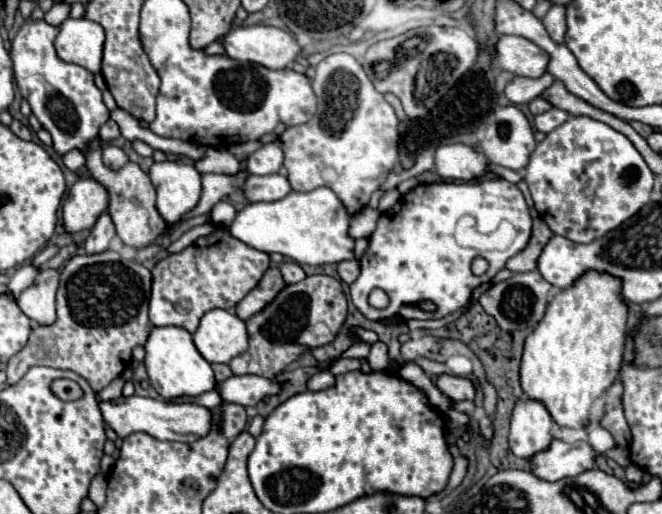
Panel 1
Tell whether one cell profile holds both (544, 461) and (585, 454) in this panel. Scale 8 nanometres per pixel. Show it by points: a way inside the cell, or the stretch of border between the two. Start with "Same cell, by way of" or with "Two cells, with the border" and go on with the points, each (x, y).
Same cell, by way of (564, 462)

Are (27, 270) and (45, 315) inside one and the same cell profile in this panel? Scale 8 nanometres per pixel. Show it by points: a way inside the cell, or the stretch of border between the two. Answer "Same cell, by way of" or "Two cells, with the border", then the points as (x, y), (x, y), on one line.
Two cells, with the border (16, 299), (29, 286), (32, 286), (40, 271)

